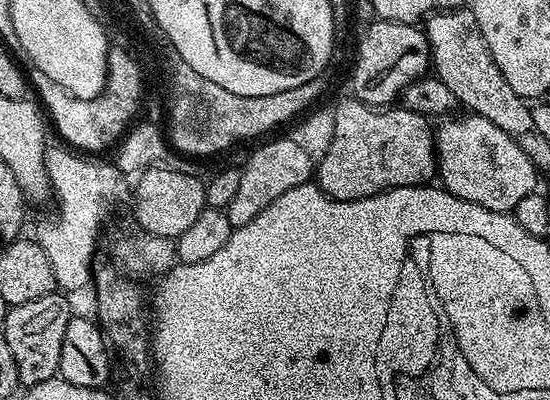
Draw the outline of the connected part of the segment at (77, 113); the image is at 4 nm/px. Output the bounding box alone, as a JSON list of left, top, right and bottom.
[26,64,142,151]

